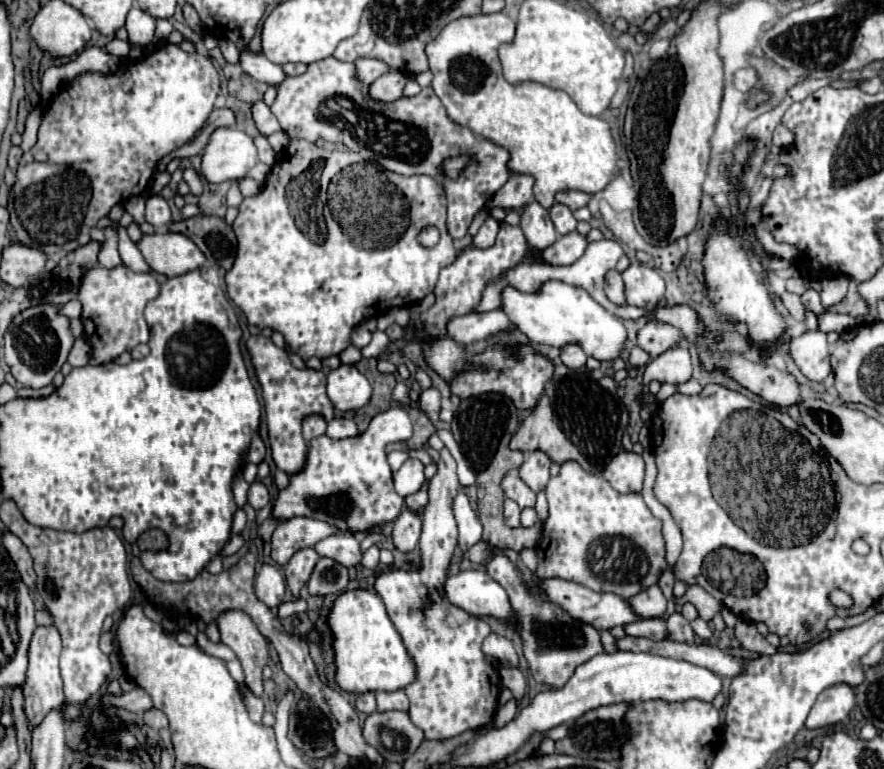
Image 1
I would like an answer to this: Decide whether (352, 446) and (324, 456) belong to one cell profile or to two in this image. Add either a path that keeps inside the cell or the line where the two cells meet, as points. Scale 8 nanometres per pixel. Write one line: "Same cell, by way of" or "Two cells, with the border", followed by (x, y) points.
Same cell, by way of (348, 459)

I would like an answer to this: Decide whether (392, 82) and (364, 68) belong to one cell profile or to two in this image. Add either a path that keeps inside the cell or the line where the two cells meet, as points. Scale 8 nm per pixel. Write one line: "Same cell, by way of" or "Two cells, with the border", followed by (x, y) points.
Two cells, with the border (369, 86), (373, 81), (376, 81), (379, 77), (382, 77), (385, 73), (388, 73), (390, 71)

